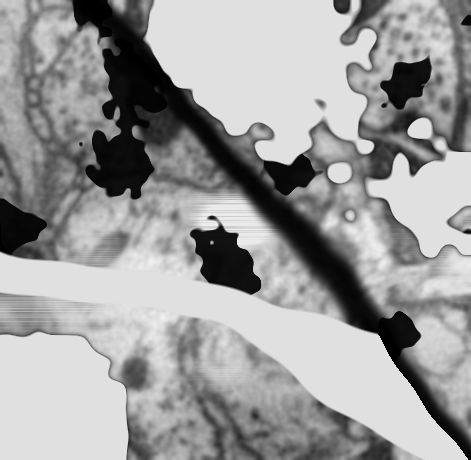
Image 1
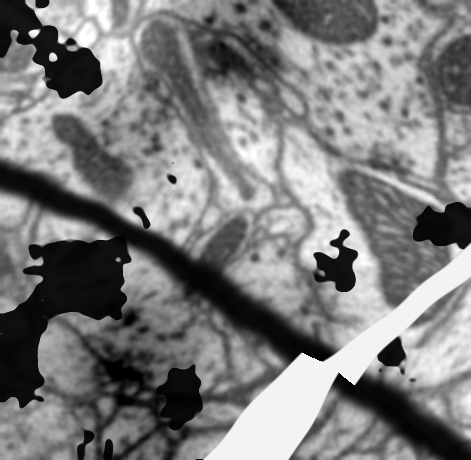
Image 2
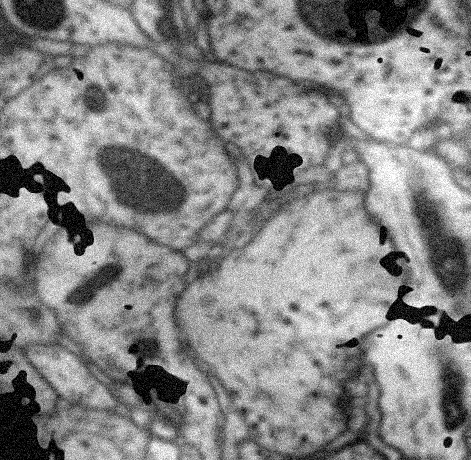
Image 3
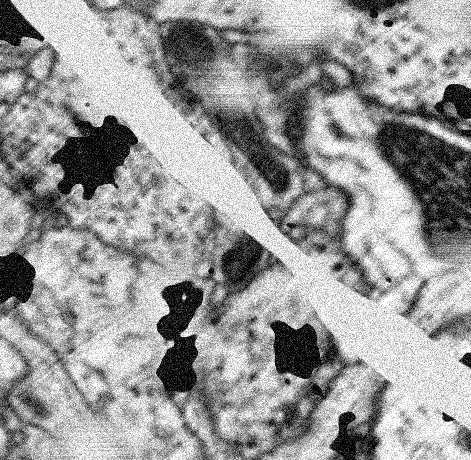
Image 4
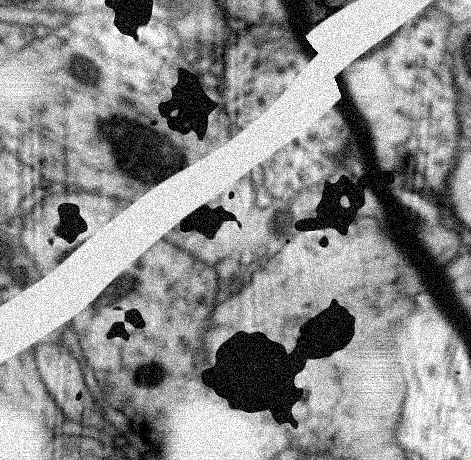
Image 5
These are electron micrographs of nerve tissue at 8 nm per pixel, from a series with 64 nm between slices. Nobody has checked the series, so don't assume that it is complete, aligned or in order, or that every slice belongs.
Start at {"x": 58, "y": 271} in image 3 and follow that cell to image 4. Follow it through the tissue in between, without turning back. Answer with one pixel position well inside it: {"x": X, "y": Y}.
{"x": 112, "y": 321}

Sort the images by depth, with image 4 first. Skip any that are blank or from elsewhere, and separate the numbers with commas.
4, 2, 1, 5, 3

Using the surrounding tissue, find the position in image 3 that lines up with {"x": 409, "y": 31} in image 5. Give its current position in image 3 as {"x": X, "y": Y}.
{"x": 437, "y": 9}

